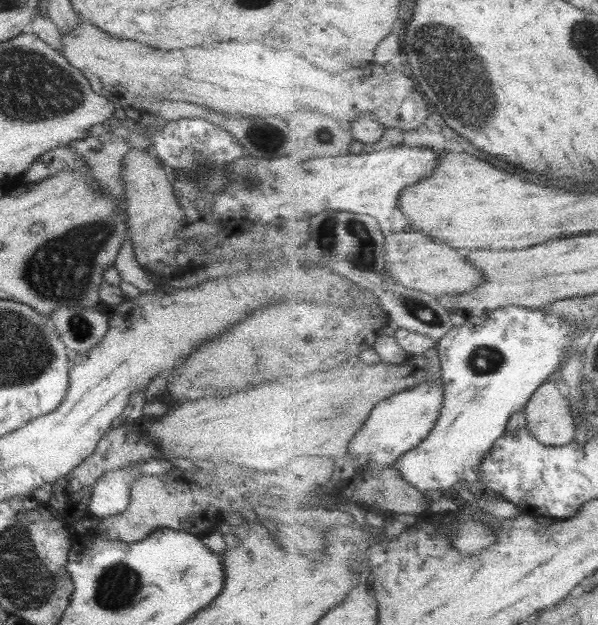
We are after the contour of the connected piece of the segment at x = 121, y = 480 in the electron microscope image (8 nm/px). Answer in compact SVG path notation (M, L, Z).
M150 459L146 462L135 462L113 472L106 472L92 486L88 510L94 521L103 517L119 515L127 508L130 496L127 482L135 474L165 474L171 468L166 460Z

